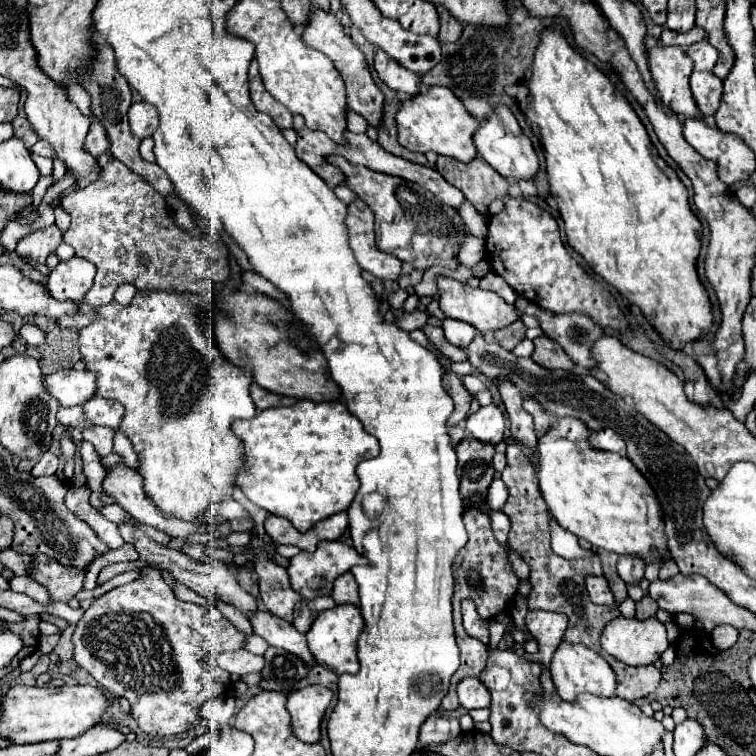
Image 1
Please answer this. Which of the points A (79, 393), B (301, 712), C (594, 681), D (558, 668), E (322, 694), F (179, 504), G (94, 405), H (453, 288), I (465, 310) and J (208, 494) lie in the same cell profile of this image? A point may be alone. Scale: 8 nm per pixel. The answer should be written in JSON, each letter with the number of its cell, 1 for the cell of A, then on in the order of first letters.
{"A":1,"B":2,"C":3,"D":3,"E":2,"F":4,"G":5,"H":6,"I":6,"J":4}

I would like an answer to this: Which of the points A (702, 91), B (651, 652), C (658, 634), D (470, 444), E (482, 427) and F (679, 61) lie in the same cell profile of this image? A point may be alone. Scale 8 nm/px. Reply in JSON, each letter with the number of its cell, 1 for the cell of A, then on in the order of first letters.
{"A":1,"B":2,"C":2,"D":3,"E":4,"F":5}

